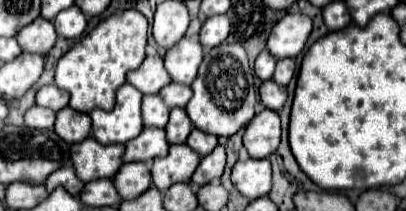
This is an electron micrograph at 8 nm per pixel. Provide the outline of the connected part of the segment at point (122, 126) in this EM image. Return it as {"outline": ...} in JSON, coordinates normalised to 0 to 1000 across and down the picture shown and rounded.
{"outline":[[[298,403],[288,422],[288,488],[278,526],[229,517],[219,536],[229,564],[229,649],[254,687],[333,659],[352,621],[347,460],[352,441],[328,403]]]}

